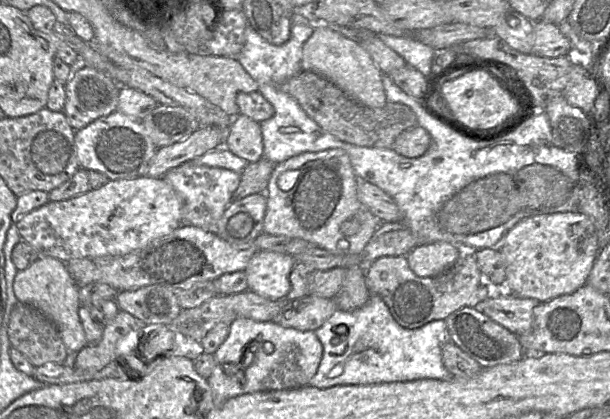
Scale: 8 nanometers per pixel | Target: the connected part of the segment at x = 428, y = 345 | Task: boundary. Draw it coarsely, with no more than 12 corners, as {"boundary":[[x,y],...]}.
{"boundary":[[370,294],[315,333],[313,387],[452,378],[446,321]]}

